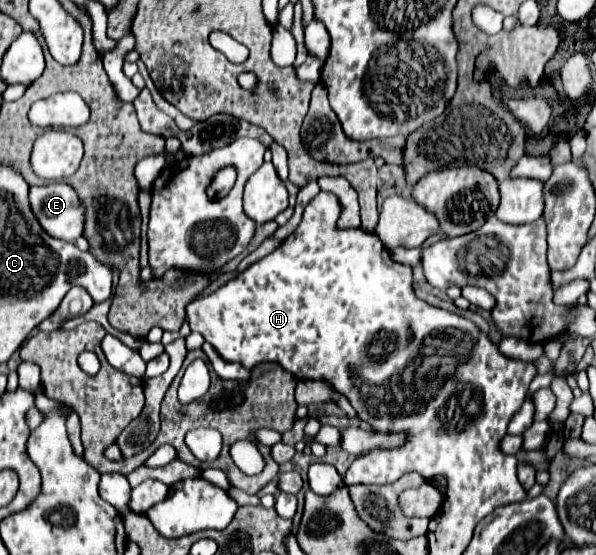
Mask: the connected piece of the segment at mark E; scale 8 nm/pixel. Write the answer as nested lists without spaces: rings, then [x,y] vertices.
[[[66,183],[30,187],[30,203],[46,233],[64,241],[76,241],[84,233],[86,209],[78,193]]]

